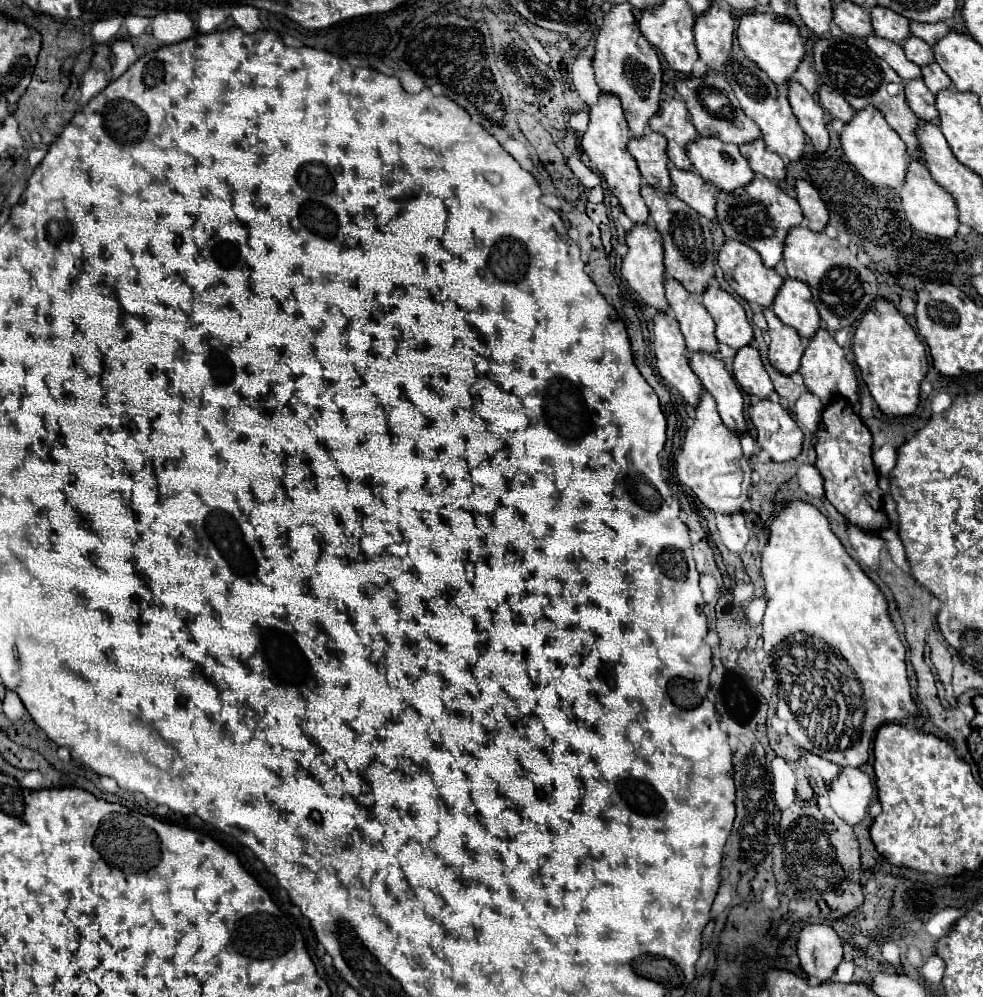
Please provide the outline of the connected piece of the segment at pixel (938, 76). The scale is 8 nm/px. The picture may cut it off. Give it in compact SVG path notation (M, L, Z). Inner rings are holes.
M929 63L929 65L921 67L921 71L923 71L923 81L925 81L925 85L927 85L935 95L937 95L939 91L943 91L943 89L949 89L951 79L943 73L943 69L941 69L937 63Z

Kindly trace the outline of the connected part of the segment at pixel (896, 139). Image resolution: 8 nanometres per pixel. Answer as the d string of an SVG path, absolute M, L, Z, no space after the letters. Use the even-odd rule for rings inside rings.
M861 109L855 113L853 121L845 125L841 133L841 147L849 163L875 187L899 189L905 183L905 171L909 165L907 147L903 139L887 125L887 121L875 109Z

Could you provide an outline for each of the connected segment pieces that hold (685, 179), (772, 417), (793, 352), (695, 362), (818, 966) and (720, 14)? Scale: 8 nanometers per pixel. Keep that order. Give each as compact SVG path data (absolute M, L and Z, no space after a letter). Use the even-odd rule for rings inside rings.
M671 167L671 181L673 181L673 193L681 197L691 209L707 217L709 221L715 219L715 203L719 189L713 183L707 183L705 179L697 177L695 171L681 171Z
M761 399L749 407L751 421L757 427L757 443L773 461L785 463L795 459L803 447L803 431L789 411L779 403Z
M763 309L763 315L769 323L769 363L783 375L791 375L799 369L803 357L803 343L795 329L783 325L771 309Z
M691 353L689 361L705 391L709 391L717 401L717 411L723 423L737 435L743 435L747 431L747 421L743 417L743 395L735 379L727 373L723 361L717 357L707 357L707 353Z
M807 925L799 933L801 969L817 981L827 981L843 961L843 943L829 925Z
M717 3L709 7L705 17L695 21L695 43L699 59L713 71L723 73L725 63L729 61L729 51L733 45L735 23L727 9L721 9Z

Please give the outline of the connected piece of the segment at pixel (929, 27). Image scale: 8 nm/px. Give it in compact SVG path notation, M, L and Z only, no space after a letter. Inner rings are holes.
M911 23L911 33L919 39L927 41L929 45L935 45L941 37L945 37L951 31L947 23Z

